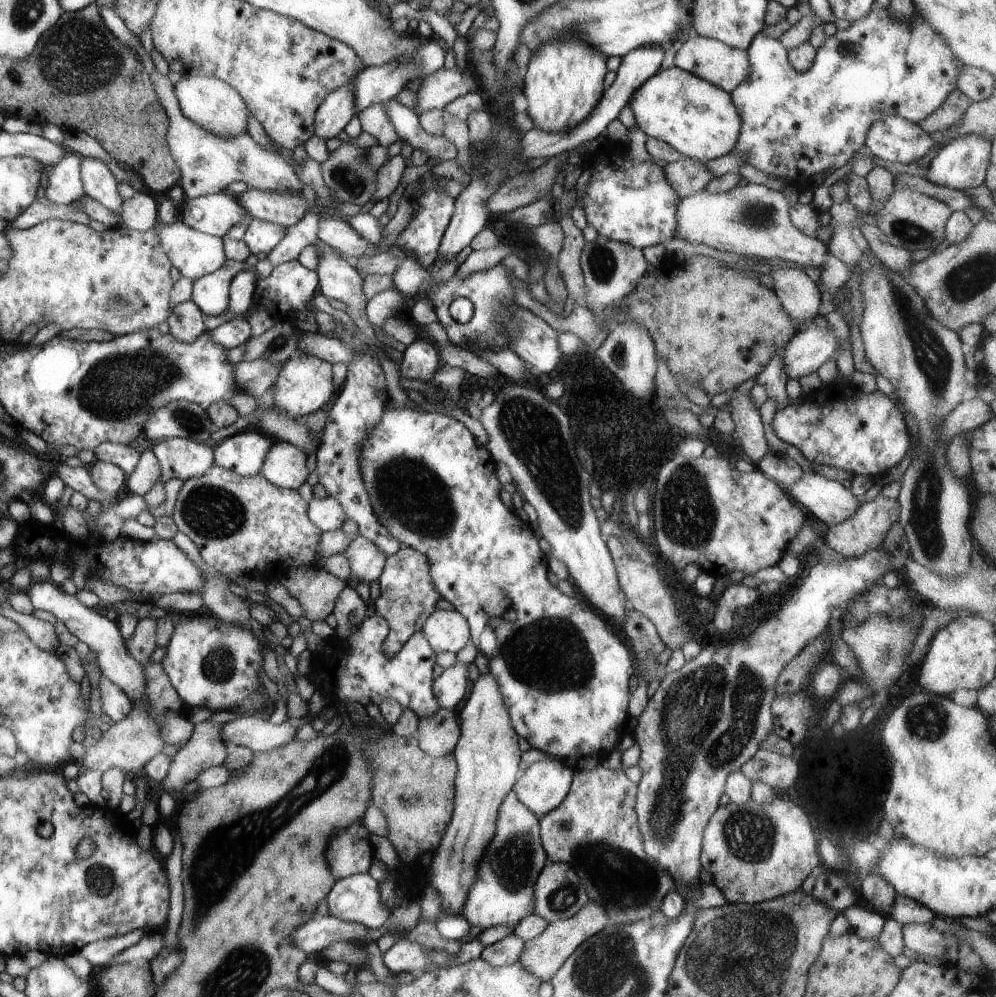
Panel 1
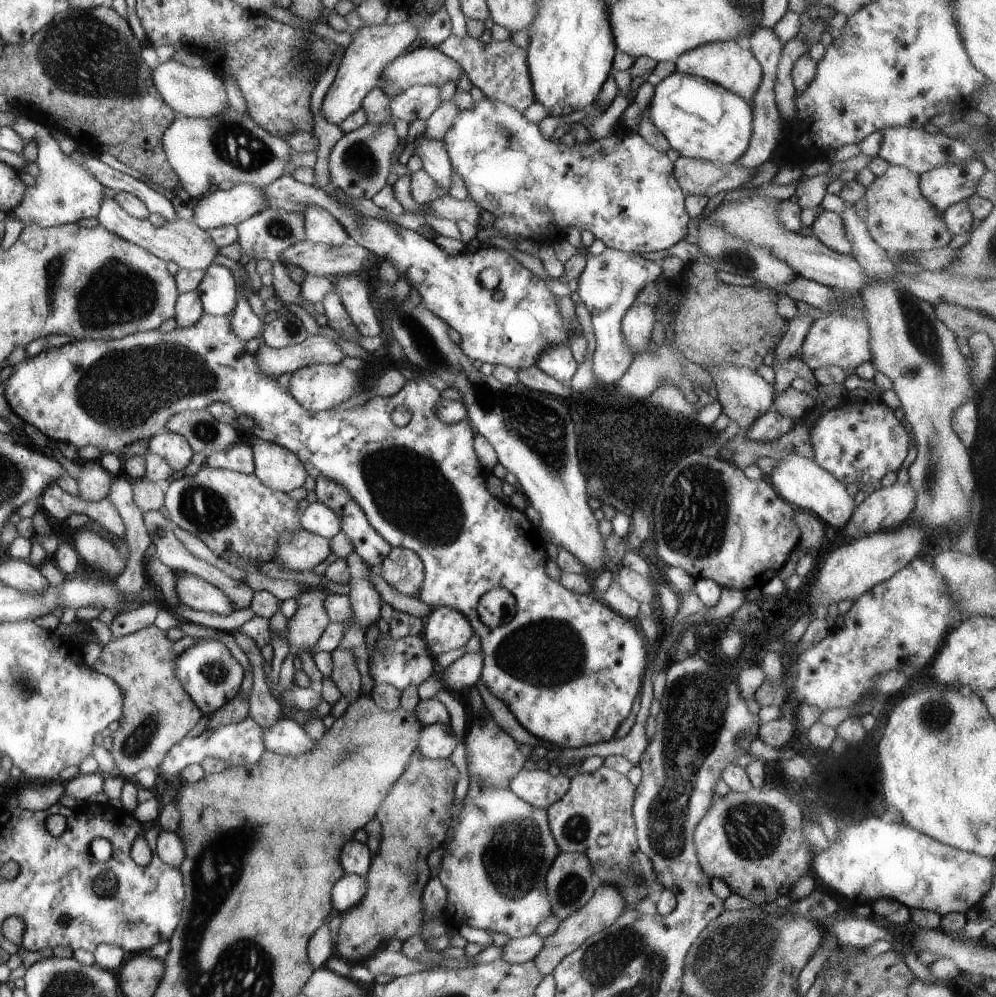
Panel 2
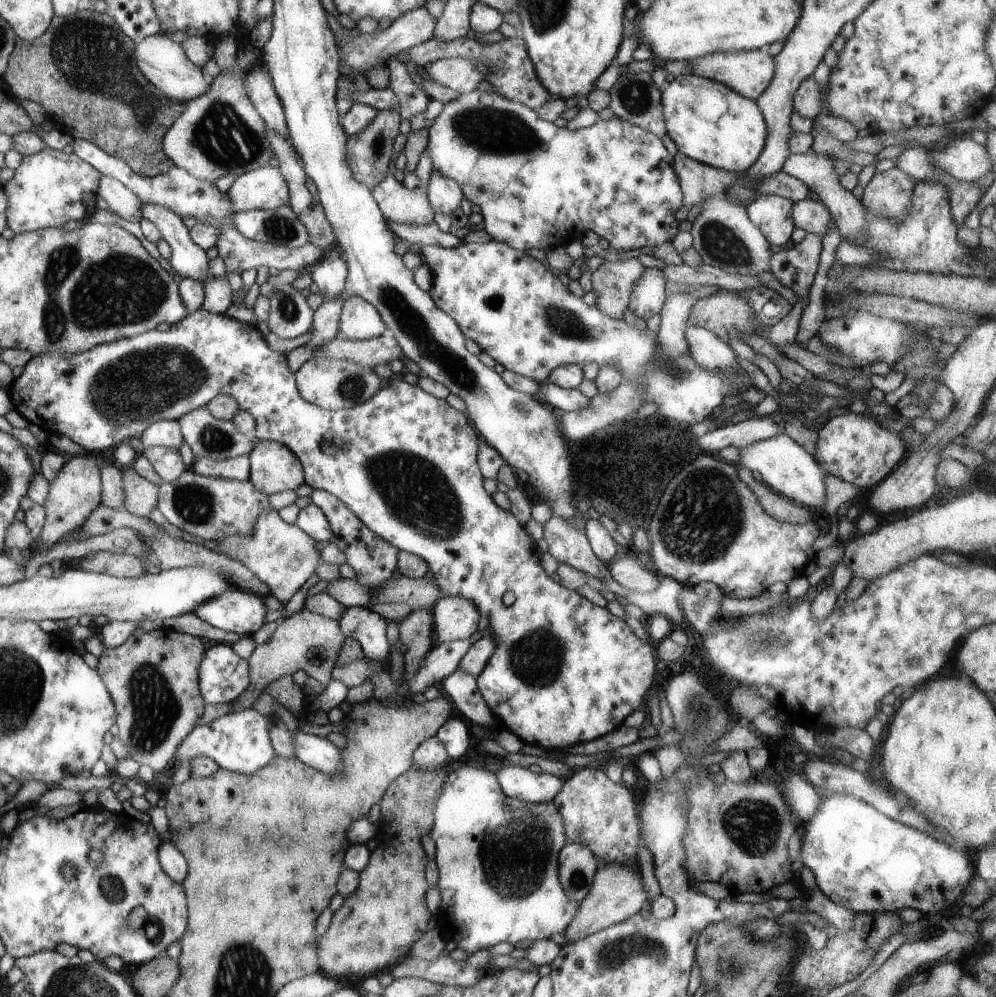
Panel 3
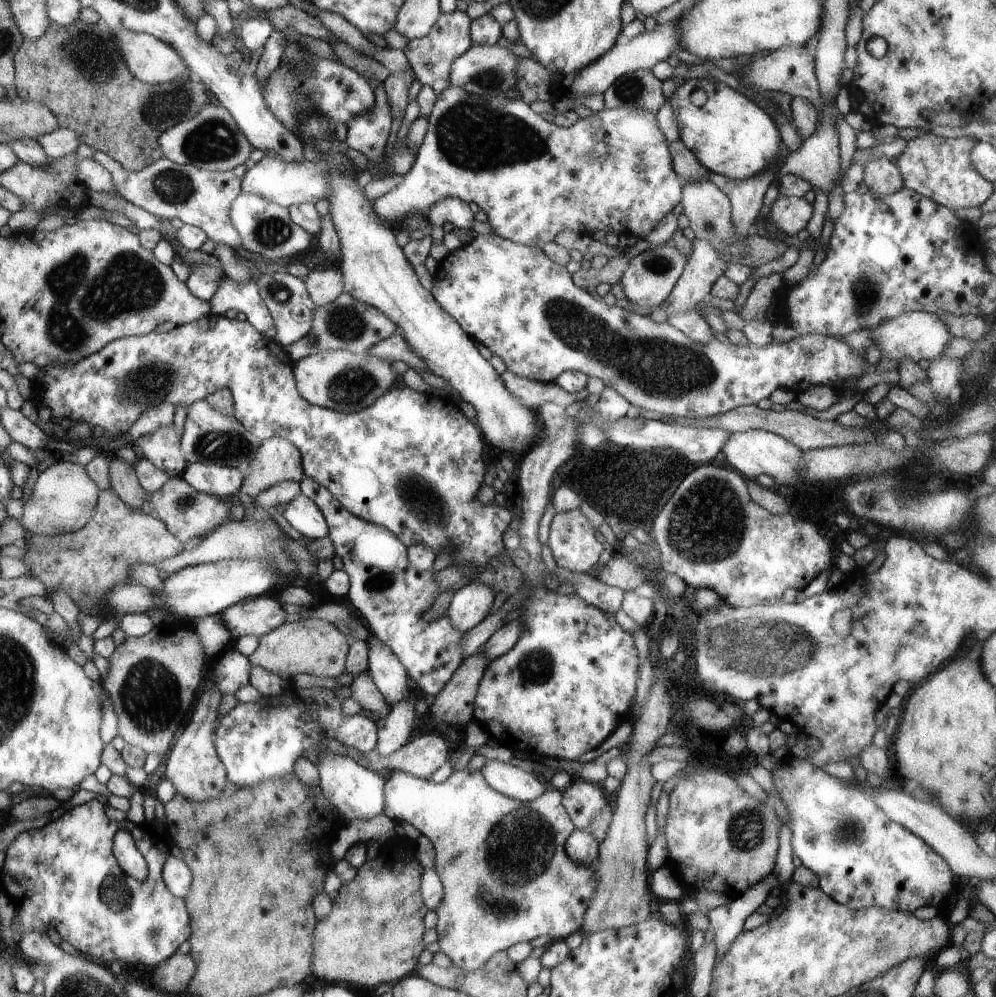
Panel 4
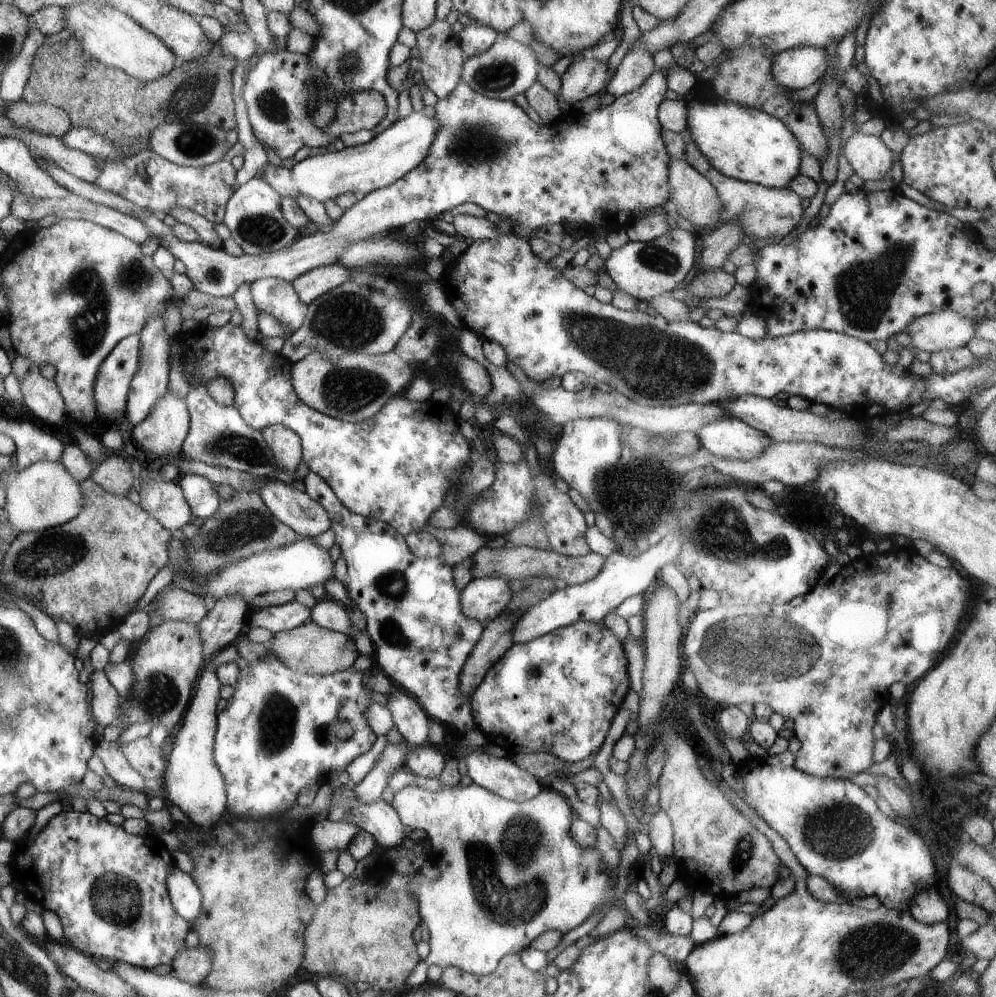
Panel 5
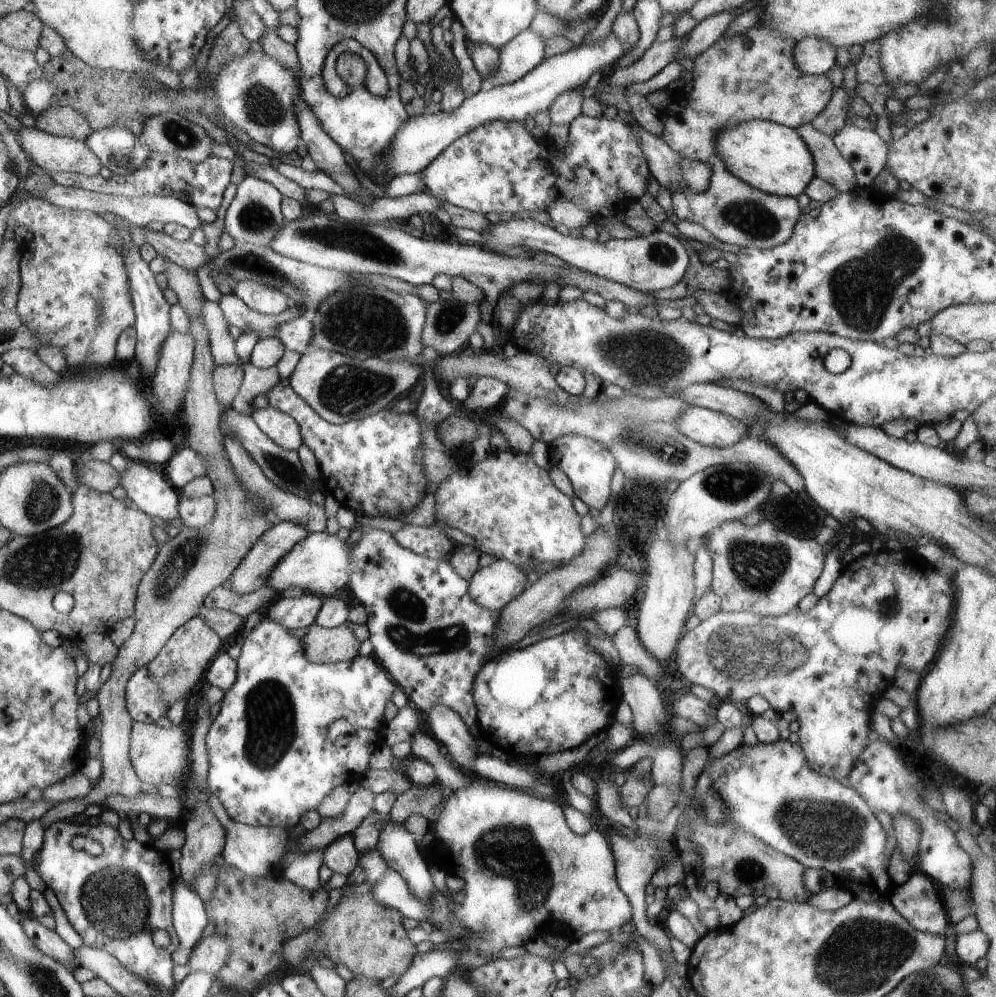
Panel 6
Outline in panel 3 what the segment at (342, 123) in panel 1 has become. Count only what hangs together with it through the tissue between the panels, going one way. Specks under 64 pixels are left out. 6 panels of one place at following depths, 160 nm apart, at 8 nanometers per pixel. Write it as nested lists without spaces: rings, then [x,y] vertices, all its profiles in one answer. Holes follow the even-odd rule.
[[[425,7],[412,9],[410,12],[404,13],[397,18],[388,28],[381,30],[378,28],[375,33],[362,33],[356,27],[346,29],[340,25],[338,19],[330,15],[329,27],[334,33],[335,41],[339,50],[341,67],[341,82],[338,80],[338,88],[336,93],[336,109],[339,117],[342,118],[346,111],[353,105],[351,95],[355,90],[354,81],[351,77],[356,74],[365,75],[372,67],[378,65],[386,65],[389,58],[397,58],[399,53],[410,50],[410,48],[418,46],[427,40],[434,38],[437,19],[432,17]]]

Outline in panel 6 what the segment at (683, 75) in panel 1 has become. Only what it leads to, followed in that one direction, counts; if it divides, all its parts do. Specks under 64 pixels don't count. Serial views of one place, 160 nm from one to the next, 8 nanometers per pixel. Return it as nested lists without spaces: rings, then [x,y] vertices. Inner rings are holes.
[[[754,119],[723,128],[715,140],[717,155],[740,180],[762,192],[798,197],[815,176],[812,153],[796,129],[772,121]]]

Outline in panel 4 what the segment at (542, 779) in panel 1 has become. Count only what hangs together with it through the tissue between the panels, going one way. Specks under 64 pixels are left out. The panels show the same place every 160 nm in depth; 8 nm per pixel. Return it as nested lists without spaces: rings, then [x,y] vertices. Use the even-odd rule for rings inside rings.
[[[488,759],[480,772],[494,790],[523,803],[537,799],[550,789],[534,773],[528,773],[510,762]]]

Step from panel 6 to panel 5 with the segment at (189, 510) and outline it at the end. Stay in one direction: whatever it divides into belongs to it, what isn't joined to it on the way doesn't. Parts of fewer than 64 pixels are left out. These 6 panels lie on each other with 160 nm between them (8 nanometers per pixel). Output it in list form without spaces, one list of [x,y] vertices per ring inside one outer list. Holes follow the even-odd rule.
[[[186,473],[177,481],[183,485],[184,496],[198,518],[208,518],[219,510],[222,498],[214,489],[214,483],[200,474]]]

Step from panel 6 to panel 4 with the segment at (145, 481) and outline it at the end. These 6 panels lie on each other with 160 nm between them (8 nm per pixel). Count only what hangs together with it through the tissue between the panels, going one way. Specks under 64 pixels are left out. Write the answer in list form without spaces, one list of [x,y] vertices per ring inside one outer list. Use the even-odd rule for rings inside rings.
[[[182,476],[169,478],[162,488],[149,494],[149,502],[158,512],[160,520],[179,537],[179,542],[184,544],[188,544],[194,536],[196,538],[206,537],[220,525],[229,523],[231,521],[230,510],[238,504],[238,500],[234,498],[231,501],[224,501],[223,498],[200,492],[188,484],[188,481]]]

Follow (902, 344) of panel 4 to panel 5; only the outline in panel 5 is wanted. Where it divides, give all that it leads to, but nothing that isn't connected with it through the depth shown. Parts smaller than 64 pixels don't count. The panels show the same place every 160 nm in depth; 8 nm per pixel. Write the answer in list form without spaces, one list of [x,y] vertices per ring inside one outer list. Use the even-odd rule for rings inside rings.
[[[944,309],[943,311],[928,313],[915,318],[910,324],[907,324],[904,332],[911,336],[911,345],[916,350],[925,350],[932,354],[935,351],[967,346],[968,341],[975,336],[976,325],[977,320],[969,319],[960,313]]]

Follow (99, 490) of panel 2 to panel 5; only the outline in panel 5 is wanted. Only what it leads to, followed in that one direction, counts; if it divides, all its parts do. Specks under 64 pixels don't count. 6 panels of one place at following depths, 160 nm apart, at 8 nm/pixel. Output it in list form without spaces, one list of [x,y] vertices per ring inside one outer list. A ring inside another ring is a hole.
[[[38,461],[11,475],[7,484],[2,484],[7,501],[4,510],[17,533],[48,530],[59,527],[76,518],[85,505],[82,482],[76,481],[58,461]]]

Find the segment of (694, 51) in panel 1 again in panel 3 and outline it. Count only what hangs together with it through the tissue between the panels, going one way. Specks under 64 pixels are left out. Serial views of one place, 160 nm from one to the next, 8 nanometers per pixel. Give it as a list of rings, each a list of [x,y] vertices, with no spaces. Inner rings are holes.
[[[766,50],[713,52],[690,60],[666,61],[662,67],[672,76],[696,75],[730,87],[742,96],[755,100],[768,88],[774,76],[774,57]]]

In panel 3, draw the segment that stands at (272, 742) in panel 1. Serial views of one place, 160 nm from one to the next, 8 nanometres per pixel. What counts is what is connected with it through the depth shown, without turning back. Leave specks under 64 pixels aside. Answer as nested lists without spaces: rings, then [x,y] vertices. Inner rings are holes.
[[[298,729],[291,732],[295,748],[295,758],[311,768],[325,772],[327,775],[340,774],[343,768],[343,755],[326,737],[308,734]]]

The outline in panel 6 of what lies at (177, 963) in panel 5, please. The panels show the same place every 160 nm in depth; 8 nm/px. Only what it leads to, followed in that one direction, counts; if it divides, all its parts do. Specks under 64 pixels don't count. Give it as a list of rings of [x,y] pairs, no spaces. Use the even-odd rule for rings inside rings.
[[[215,934],[201,938],[189,952],[188,972],[204,971],[215,975],[227,963],[229,954],[229,944],[225,939],[218,939]]]

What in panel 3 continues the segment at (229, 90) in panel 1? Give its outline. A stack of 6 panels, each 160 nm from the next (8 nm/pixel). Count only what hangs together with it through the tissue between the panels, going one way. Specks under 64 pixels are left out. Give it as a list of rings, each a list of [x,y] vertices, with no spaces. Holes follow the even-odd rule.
[[[168,34],[150,35],[139,43],[135,43],[135,59],[148,81],[166,93],[173,101],[182,103],[186,108],[190,101],[210,91],[212,80],[203,69],[195,66],[186,57],[181,44],[169,39]]]

